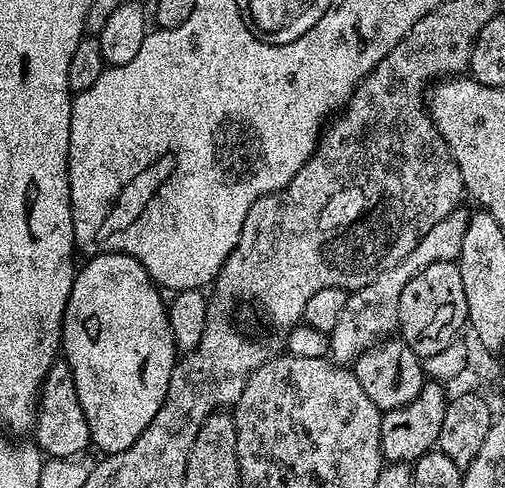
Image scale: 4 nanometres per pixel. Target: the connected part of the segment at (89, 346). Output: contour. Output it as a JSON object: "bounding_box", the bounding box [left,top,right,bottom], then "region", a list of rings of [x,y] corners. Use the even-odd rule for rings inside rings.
{"bounding_box":[60,251,176,455],"region":[[[105,251],[103,255],[89,256],[85,262],[86,264],[83,267],[81,264],[77,268],[74,284],[68,297],[68,305],[64,309],[60,351],[74,374],[76,397],[80,401],[80,409],[84,409],[84,417],[88,421],[91,444],[95,448],[98,446],[99,452],[115,455],[124,449],[128,449],[128,445],[132,445],[136,441],[136,437],[140,437],[140,433],[144,433],[144,429],[148,429],[148,425],[152,425],[152,417],[156,417],[156,413],[160,413],[160,405],[164,405],[164,393],[168,393],[168,381],[172,377],[172,369],[176,362],[176,348],[170,328],[170,312],[167,300],[165,298],[162,300],[163,292],[158,284],[151,279],[150,274],[144,269],[144,265],[140,261],[136,261],[136,257]]]}

